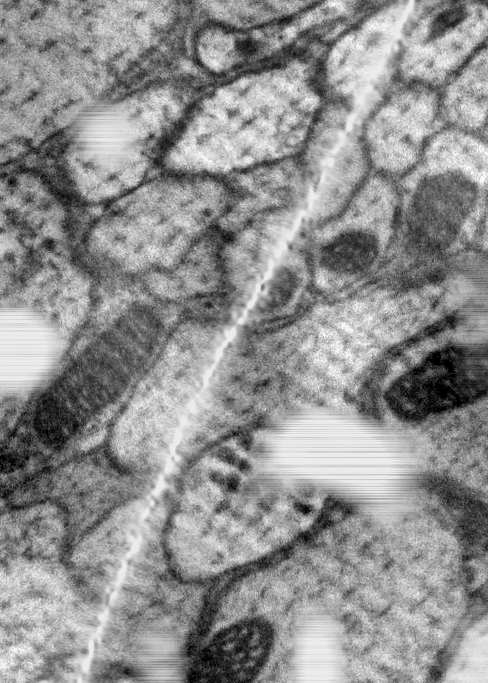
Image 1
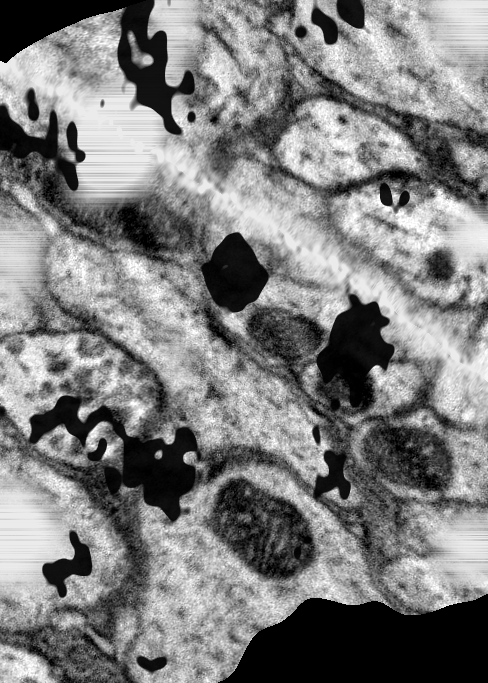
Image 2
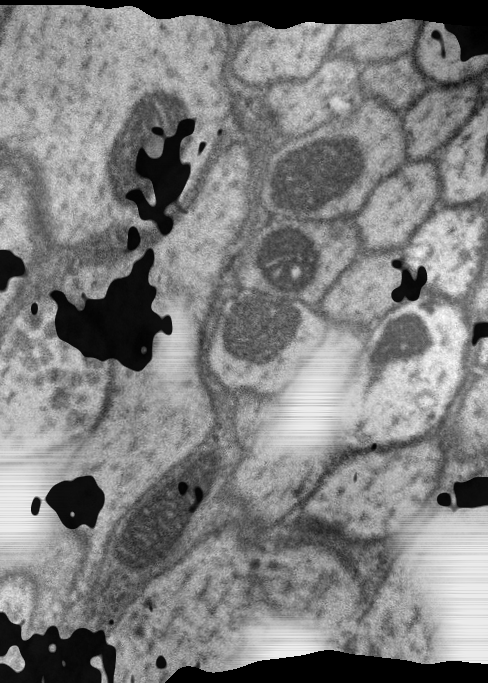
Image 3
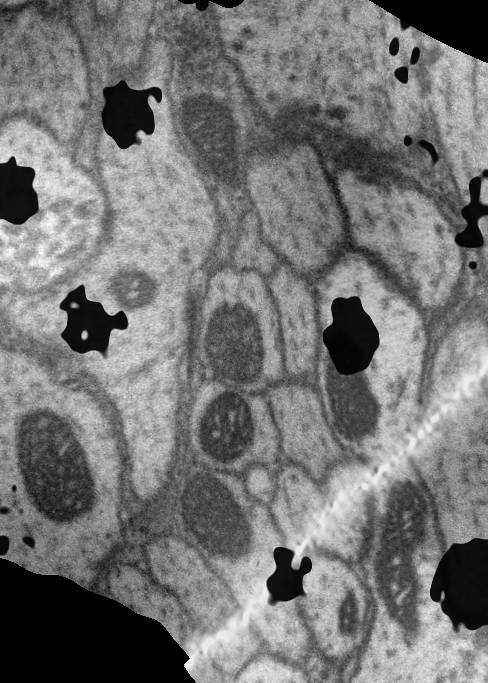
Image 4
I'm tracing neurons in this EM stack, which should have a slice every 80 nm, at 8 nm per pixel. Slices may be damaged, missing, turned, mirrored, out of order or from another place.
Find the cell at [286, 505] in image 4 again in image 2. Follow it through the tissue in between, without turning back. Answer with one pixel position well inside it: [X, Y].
[472, 394]

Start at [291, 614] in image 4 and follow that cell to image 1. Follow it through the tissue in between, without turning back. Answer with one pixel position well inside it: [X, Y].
[486, 80]

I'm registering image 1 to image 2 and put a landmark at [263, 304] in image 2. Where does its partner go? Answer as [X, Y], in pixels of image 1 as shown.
[238, 279]

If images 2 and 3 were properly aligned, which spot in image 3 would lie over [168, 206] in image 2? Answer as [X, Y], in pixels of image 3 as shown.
[218, 480]

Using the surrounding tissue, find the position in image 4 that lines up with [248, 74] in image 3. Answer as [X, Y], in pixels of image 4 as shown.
[128, 582]

